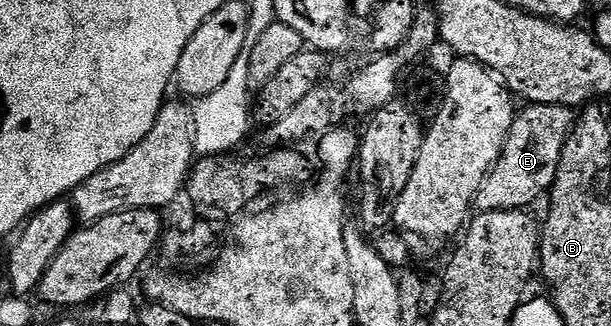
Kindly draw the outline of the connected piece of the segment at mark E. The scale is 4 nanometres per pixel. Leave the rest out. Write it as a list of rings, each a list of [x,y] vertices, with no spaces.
[[[534,103],[525,108],[521,115],[519,112],[513,118],[512,128],[506,137],[504,148],[500,150],[498,161],[478,189],[474,204],[477,212],[523,211],[551,192],[562,149],[572,131],[574,115],[569,108],[559,103]]]

